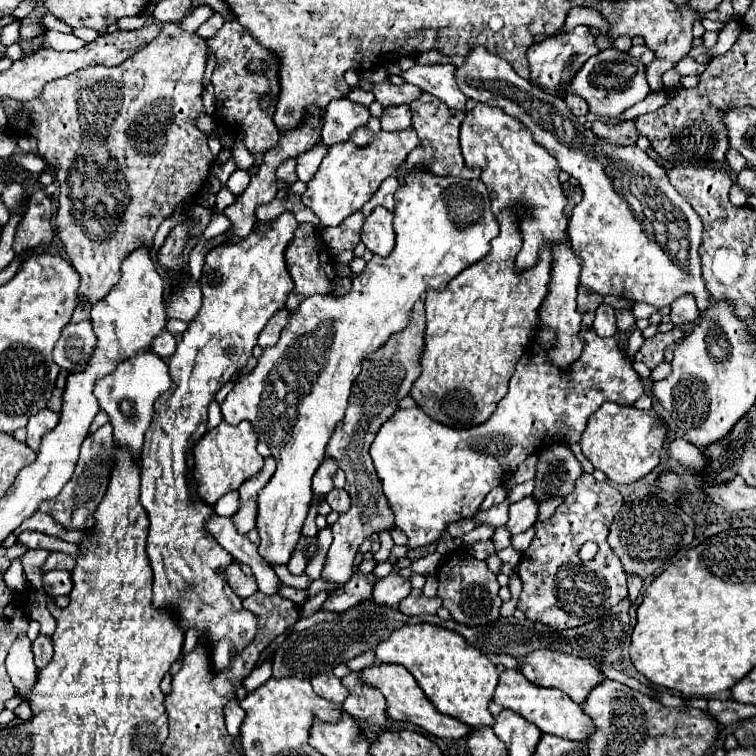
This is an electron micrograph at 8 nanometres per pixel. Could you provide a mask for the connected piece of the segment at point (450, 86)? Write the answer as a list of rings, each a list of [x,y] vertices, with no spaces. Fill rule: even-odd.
[[[394,61],[387,70],[390,75],[400,75],[404,81],[436,95],[448,107],[466,111],[466,97],[454,81],[454,65],[414,65],[408,71],[401,71]]]

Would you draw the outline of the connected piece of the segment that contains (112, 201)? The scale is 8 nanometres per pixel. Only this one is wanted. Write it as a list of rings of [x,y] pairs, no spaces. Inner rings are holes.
[[[164,23],[160,35],[122,65],[94,65],[74,71],[68,77],[48,83],[38,99],[26,101],[22,107],[18,101],[4,101],[8,119],[22,109],[16,127],[36,137],[38,155],[56,175],[60,191],[56,233],[70,263],[80,273],[78,301],[90,305],[102,301],[120,281],[122,261],[138,247],[152,247],[158,225],[172,215],[180,201],[196,195],[208,179],[208,171],[216,159],[210,153],[208,137],[196,127],[196,119],[204,115],[202,77],[206,51],[206,39],[182,31],[178,23]],[[134,141],[160,141],[160,147],[144,153],[140,147],[148,147]]]

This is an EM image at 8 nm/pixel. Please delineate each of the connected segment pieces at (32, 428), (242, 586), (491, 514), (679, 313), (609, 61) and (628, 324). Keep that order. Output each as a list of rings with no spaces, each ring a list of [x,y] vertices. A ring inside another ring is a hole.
[[[40,409],[36,415],[30,417],[28,421],[28,439],[26,439],[26,445],[34,451],[40,449],[40,441],[42,437],[52,431],[60,421],[60,415],[50,411],[50,409]]]
[[[235,560],[231,565],[228,565],[222,570],[226,573],[226,579],[230,581],[230,585],[234,587],[234,591],[238,593],[238,597],[250,597],[258,591],[258,585],[254,581],[254,577],[246,577],[242,571],[240,571],[240,565],[238,560]]]
[[[506,485],[506,499],[498,505],[498,507],[492,507],[490,511],[486,513],[478,513],[474,519],[480,521],[480,523],[490,523],[494,527],[502,527],[506,525],[506,519],[508,519],[508,505],[510,505],[510,491],[512,491],[512,485]]]
[[[682,295],[672,301],[670,305],[670,321],[674,325],[684,325],[684,323],[694,323],[698,319],[698,307],[692,295]]]
[[[610,47],[606,51],[600,51],[596,57],[590,57],[582,65],[582,69],[572,77],[572,81],[568,85],[562,85],[562,89],[570,95],[584,97],[592,113],[598,113],[600,117],[618,117],[650,93],[644,71],[646,67],[638,59]]]
[[[618,309],[616,311],[616,323],[618,323],[620,331],[628,331],[628,329],[632,329],[636,325],[636,321],[634,321],[634,317],[632,317],[632,313],[628,309]]]

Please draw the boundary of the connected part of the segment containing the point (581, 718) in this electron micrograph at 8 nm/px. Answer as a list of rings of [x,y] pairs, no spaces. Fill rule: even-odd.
[[[506,669],[506,671],[500,673],[500,681],[498,681],[498,687],[496,687],[496,693],[494,693],[494,701],[498,705],[502,705],[504,709],[516,711],[524,719],[530,719],[530,723],[536,723],[542,733],[558,735],[562,739],[586,741],[596,729],[594,721],[566,693],[562,693],[558,689],[546,689],[546,687],[532,685],[516,669]]]

